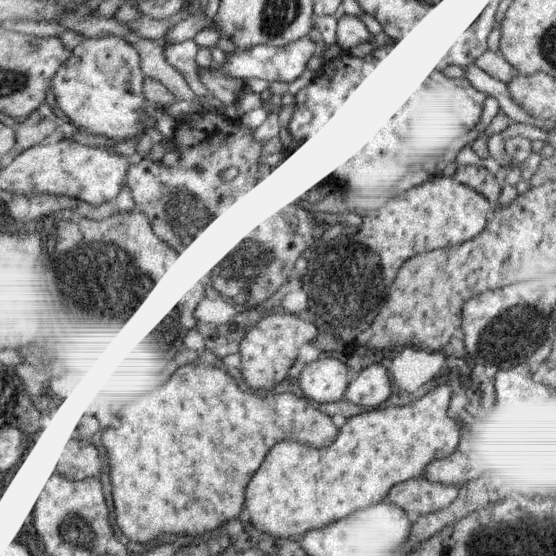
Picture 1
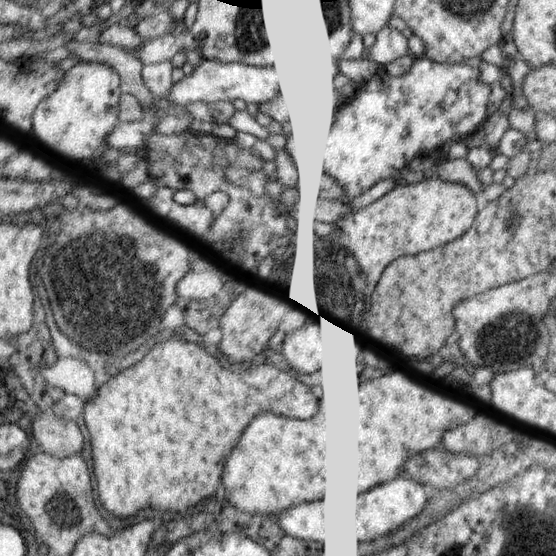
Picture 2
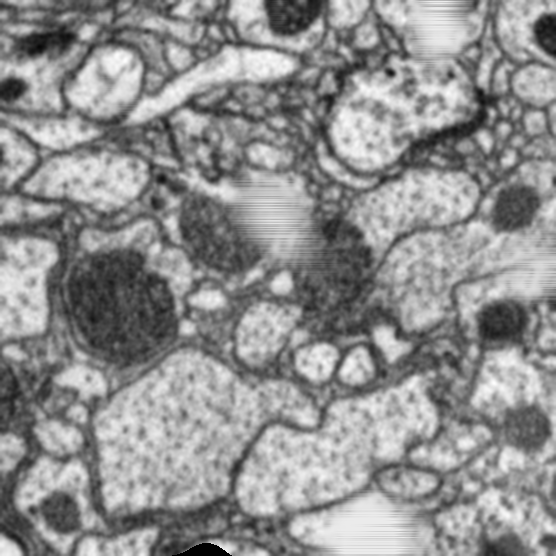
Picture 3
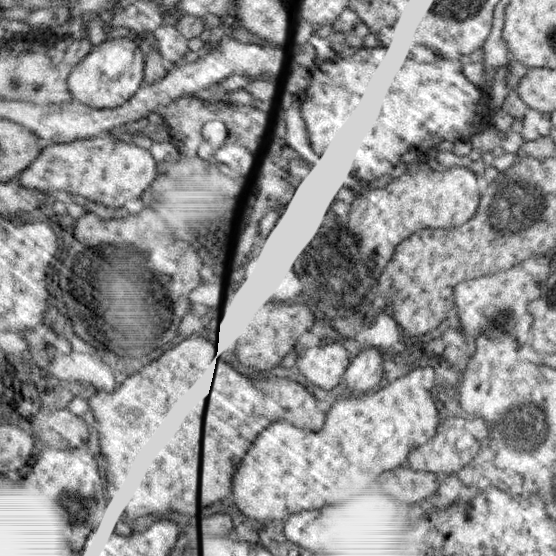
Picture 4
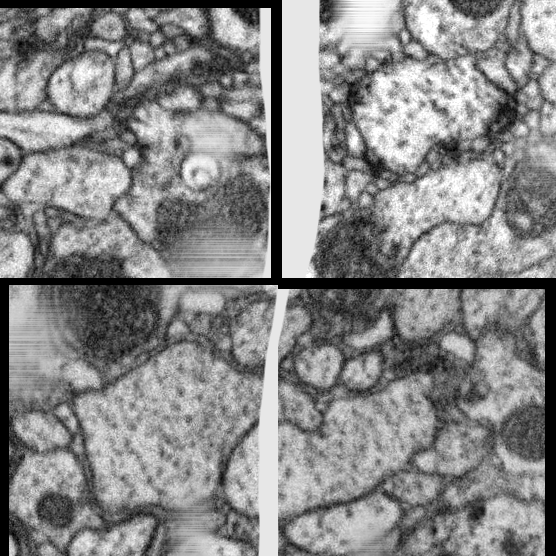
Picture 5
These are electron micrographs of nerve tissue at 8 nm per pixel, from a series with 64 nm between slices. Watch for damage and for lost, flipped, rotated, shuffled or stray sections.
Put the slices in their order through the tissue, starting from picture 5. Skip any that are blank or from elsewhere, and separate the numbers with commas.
5, 4, 3, 2, 1

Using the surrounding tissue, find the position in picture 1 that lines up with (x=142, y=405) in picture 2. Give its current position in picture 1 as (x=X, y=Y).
(x=163, y=423)

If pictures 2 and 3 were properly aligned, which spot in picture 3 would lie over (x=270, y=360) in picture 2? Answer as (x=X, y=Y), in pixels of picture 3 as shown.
(x=280, y=375)

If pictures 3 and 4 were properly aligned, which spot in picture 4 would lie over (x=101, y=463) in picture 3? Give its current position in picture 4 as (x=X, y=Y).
(x=110, y=462)

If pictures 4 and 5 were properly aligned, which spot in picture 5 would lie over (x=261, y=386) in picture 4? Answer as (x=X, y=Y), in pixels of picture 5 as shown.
(x=252, y=387)

